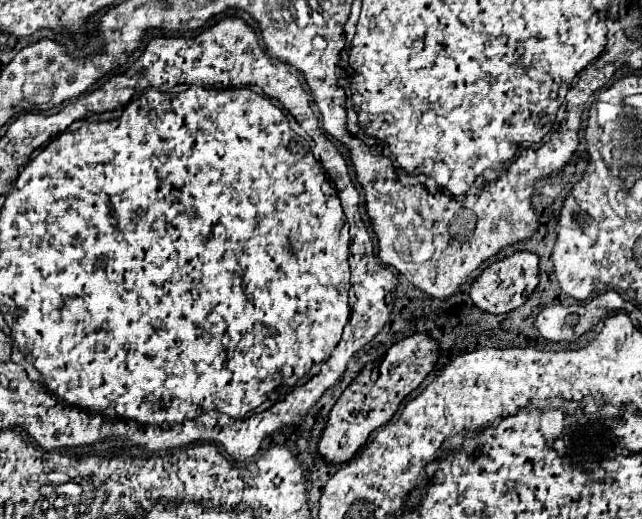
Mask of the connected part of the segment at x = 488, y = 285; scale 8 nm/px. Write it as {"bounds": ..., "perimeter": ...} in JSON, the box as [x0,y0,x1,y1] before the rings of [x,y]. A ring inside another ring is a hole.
{"bounds":[471,251,539,315],"perimeter":[[[519,251],[507,259],[489,265],[471,285],[471,299],[479,309],[493,315],[501,315],[519,309],[529,299],[537,285],[539,285],[539,257],[535,253]]]}

